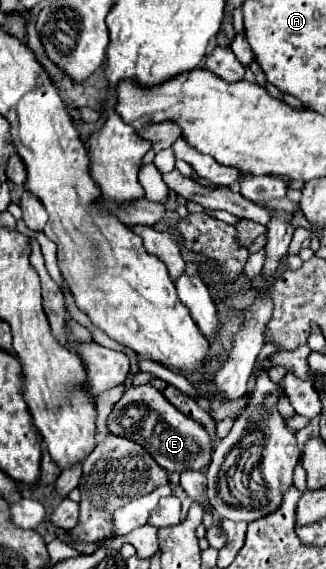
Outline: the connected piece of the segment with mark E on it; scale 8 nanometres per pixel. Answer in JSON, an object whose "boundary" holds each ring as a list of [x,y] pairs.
{"boundary":[[[139,385],[139,387],[129,387],[127,393],[123,393],[123,397],[115,403],[113,411],[107,417],[107,427],[109,433],[125,437],[135,441],[137,445],[141,445],[143,449],[147,449],[147,453],[159,463],[159,467],[167,469],[167,473],[183,473],[187,469],[191,471],[205,471],[207,465],[211,463],[211,455],[213,455],[213,447],[211,447],[211,437],[205,431],[203,425],[199,425],[197,421],[191,421],[191,417],[179,413],[163,395],[157,393],[155,387],[151,385]]]}

